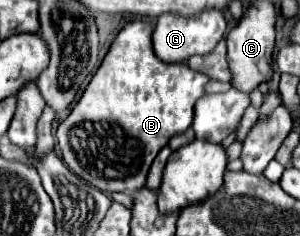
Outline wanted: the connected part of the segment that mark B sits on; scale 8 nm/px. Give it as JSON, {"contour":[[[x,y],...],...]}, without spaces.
{"contour":[[[145,21],[127,23],[111,43],[109,53],[105,55],[101,67],[93,75],[75,109],[57,127],[57,143],[65,165],[79,179],[97,187],[103,193],[137,191],[145,185],[151,161],[173,135],[185,131],[191,125],[195,101],[203,97],[205,85],[211,81],[209,75],[187,67],[185,61],[163,63],[161,59],[157,59],[151,47],[151,33],[153,33],[151,23]]]}

